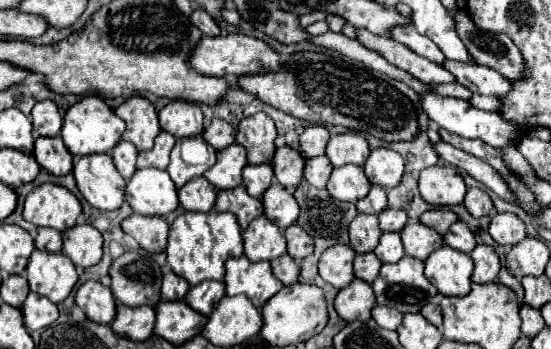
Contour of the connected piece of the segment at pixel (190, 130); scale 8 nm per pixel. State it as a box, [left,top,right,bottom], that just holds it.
[158,101,202,139]

